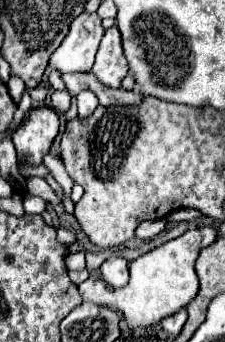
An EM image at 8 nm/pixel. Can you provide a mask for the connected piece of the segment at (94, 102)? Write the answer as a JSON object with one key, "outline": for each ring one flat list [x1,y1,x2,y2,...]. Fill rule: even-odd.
{"outline":[[83,90,77,94,77,106,79,106,79,118,85,118,99,106,99,100,91,90]]}

